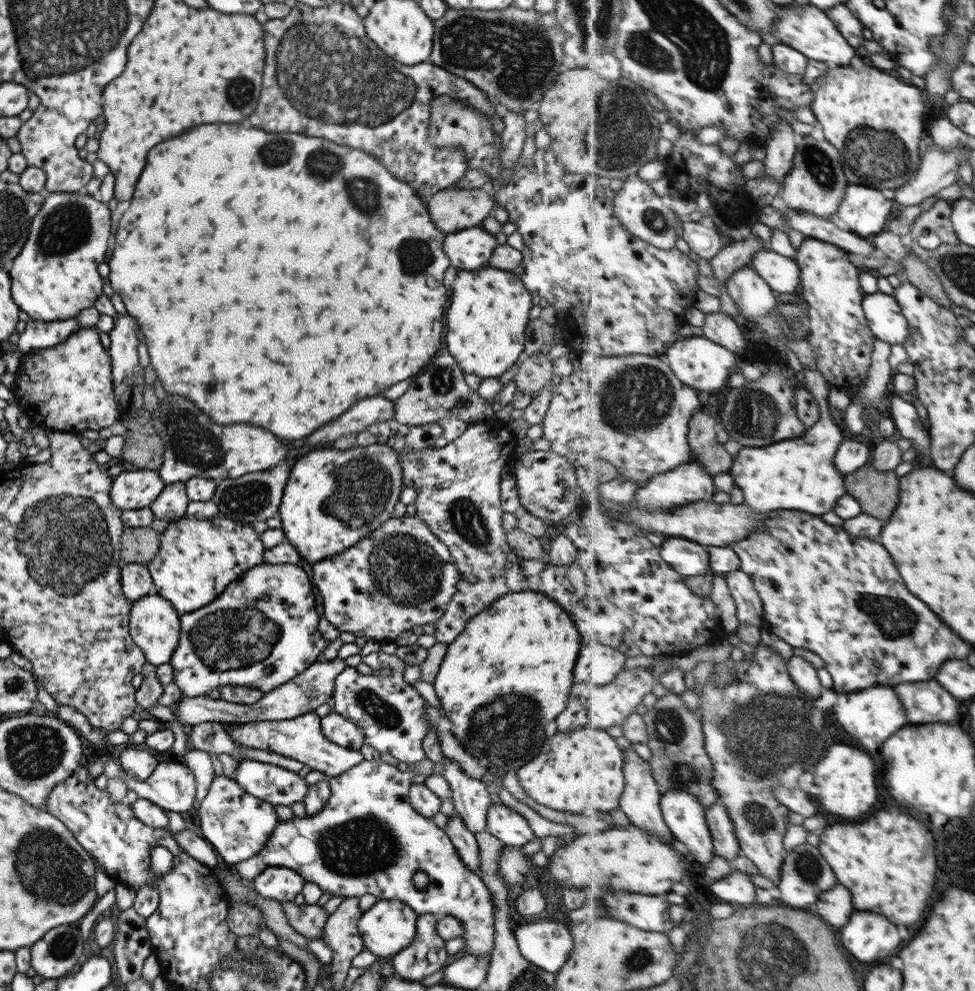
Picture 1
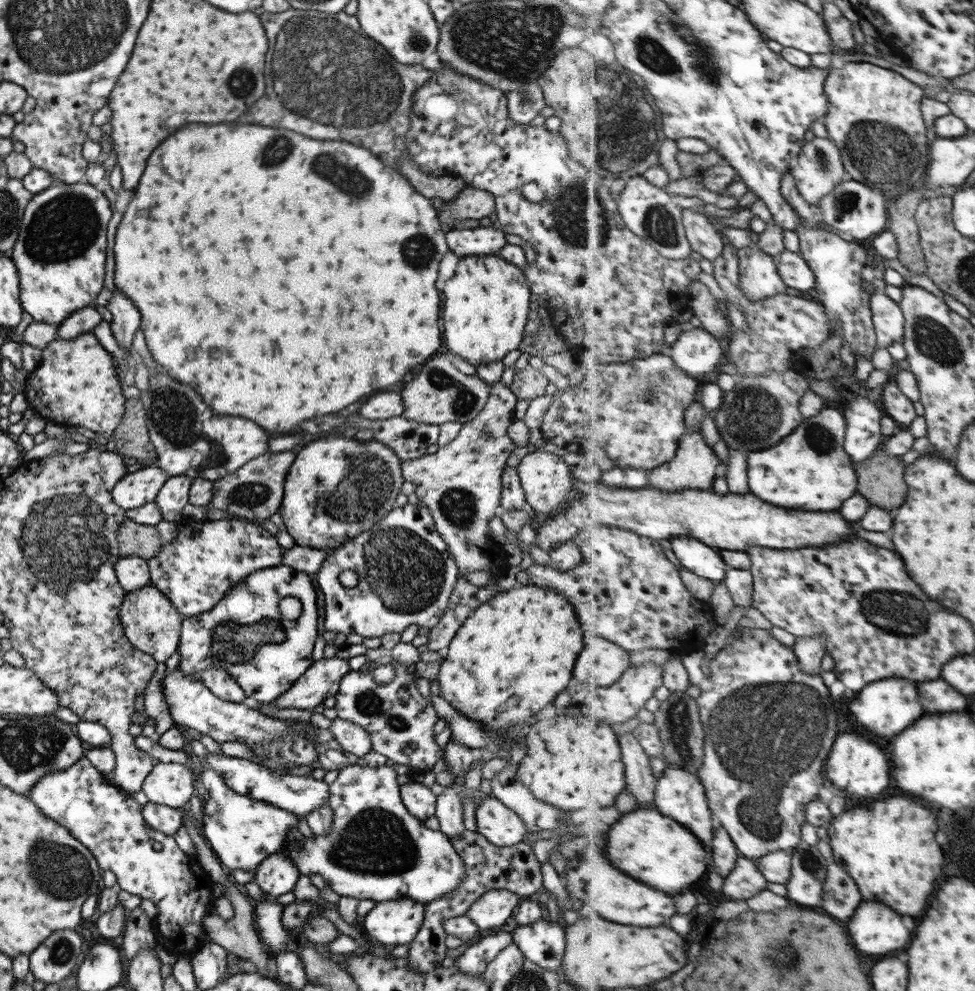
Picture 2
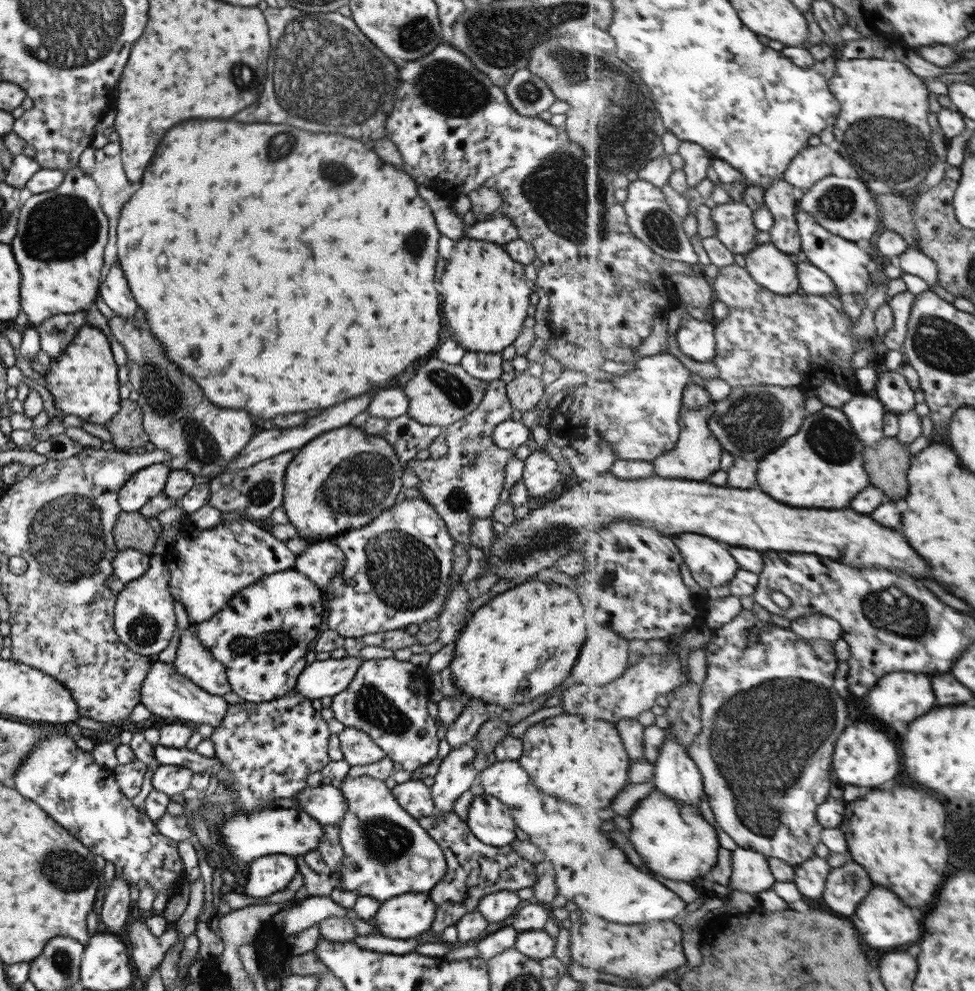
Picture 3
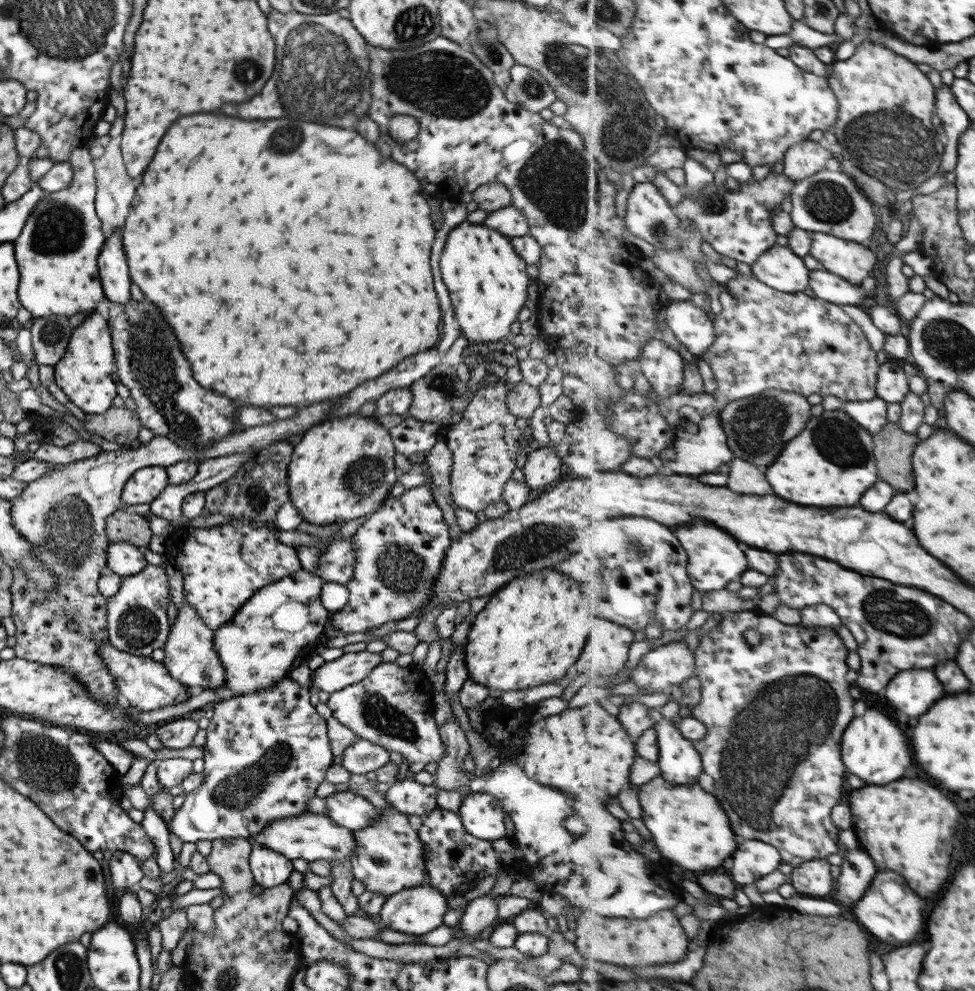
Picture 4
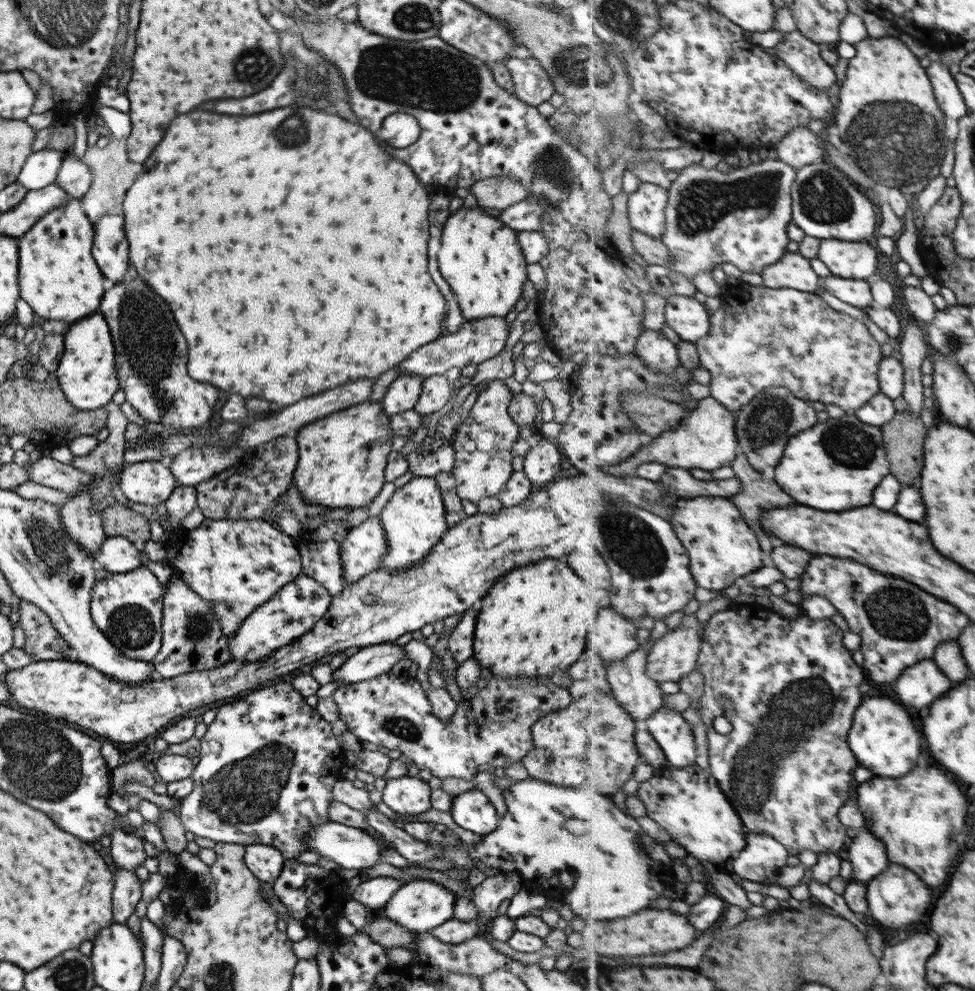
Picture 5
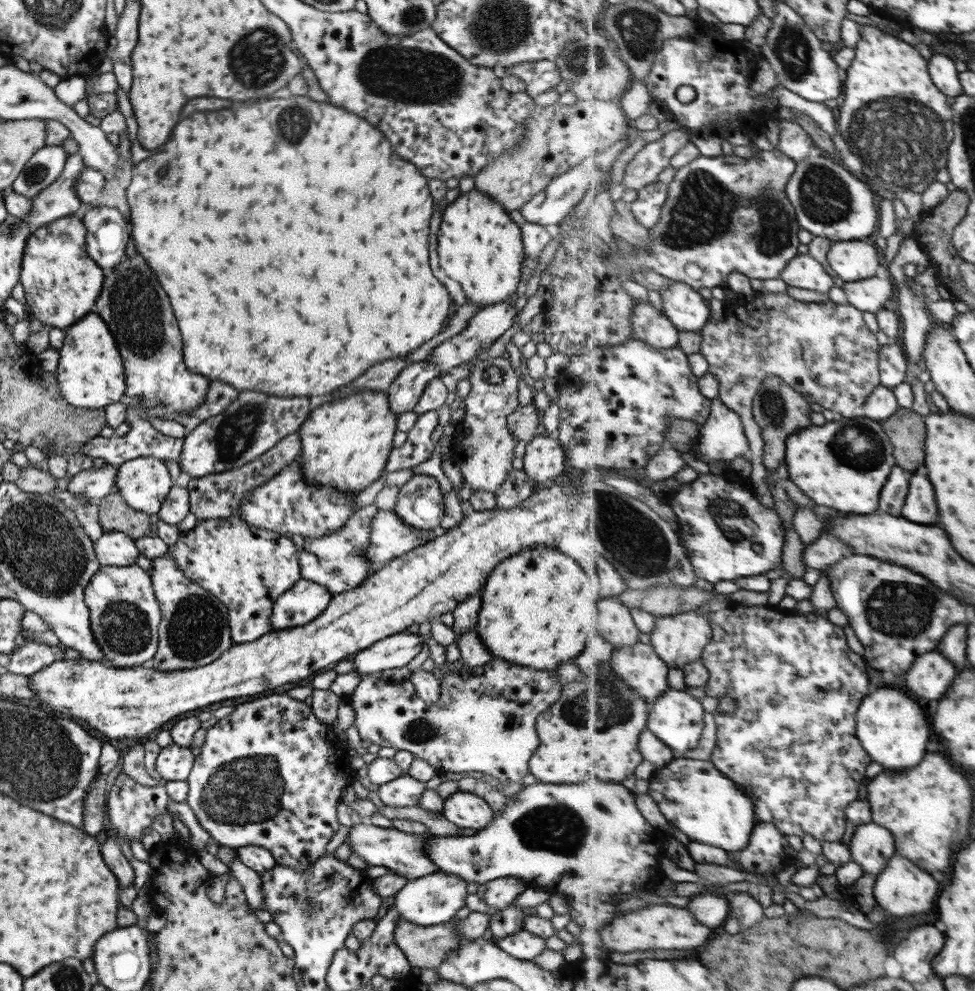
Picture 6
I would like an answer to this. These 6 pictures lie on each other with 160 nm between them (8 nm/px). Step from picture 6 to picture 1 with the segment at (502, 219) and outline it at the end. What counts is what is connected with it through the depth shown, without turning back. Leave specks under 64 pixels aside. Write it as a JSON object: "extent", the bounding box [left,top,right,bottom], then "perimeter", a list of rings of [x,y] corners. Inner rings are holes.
{"extent":[445,264,532,379],"perimeter":[[[487,264],[475,270],[457,270],[453,284],[446,286],[445,348],[462,372],[482,379],[499,377],[524,350],[524,331],[532,308],[531,293],[513,271]]]}

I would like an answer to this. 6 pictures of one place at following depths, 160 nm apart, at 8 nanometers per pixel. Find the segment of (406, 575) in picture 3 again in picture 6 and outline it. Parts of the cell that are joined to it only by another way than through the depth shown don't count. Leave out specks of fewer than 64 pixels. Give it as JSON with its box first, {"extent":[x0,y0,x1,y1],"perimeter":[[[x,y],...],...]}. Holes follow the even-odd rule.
{"extent":[392,474,443,532],"perimeter":[[[425,474],[413,476],[400,486],[392,512],[399,520],[421,532],[439,531],[443,495],[437,481]]]}

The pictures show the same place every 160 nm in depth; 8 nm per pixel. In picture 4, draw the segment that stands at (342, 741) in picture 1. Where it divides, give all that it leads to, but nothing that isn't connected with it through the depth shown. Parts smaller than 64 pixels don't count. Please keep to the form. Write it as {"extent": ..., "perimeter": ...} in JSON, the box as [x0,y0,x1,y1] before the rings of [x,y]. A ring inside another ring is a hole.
{"extent":[339,738,389,775],"perimeter":[[[357,738],[339,756],[339,764],[350,775],[373,775],[389,762],[388,751],[368,740]]]}

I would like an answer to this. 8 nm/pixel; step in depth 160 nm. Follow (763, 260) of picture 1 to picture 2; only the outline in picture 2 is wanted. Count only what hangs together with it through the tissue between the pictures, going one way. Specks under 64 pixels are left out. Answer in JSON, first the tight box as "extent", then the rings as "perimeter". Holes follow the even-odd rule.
{"extent":[775,249,816,291],"perimeter":[[[785,249],[781,254],[775,256],[775,260],[778,262],[778,269],[783,280],[789,287],[798,291],[816,288],[815,271],[800,252],[795,253]]]}

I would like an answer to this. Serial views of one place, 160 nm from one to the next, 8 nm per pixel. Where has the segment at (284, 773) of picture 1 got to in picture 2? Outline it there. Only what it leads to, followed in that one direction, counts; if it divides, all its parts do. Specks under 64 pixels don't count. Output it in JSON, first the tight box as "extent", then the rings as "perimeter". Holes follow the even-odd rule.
{"extent":[154,744,328,817],"perimeter":[[[156,744],[154,758],[159,762],[171,762],[173,764],[183,764],[191,769],[211,769],[223,779],[223,784],[228,786],[233,792],[246,796],[251,800],[260,800],[287,812],[292,812],[297,816],[304,817],[309,812],[317,810],[322,804],[328,804],[328,784],[311,777],[277,775],[260,766],[256,762],[237,757],[228,757],[222,753],[207,753],[204,759],[198,759],[193,755],[188,747],[179,750],[169,750]]]}

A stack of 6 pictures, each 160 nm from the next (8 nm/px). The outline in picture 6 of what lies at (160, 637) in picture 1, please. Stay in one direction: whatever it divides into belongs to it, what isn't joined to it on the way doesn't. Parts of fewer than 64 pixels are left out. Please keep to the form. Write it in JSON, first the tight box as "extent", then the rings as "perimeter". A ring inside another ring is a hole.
{"extent":[83,565,160,667],"perimeter":[[[136,565],[100,566],[83,591],[89,631],[111,667],[137,667],[151,660],[158,644],[160,612],[148,572]]]}

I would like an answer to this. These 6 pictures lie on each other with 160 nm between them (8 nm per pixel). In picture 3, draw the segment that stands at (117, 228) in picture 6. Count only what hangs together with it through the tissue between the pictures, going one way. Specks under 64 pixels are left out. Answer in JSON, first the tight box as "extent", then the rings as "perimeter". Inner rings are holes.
{"extent":[98,262,137,317],"perimeter":[[[117,262],[111,265],[111,270],[100,280],[98,296],[117,316],[131,317],[137,304],[133,302],[133,296],[125,284],[125,278],[117,266]]]}

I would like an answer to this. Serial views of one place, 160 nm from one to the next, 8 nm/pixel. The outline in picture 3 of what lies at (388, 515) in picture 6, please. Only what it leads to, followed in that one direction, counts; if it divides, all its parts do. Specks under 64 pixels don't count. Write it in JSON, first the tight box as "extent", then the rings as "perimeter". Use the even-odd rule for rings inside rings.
{"extent":[293,540,343,592],"perimeter":[[[332,540],[310,543],[295,557],[293,570],[305,575],[323,592],[330,580],[339,575],[343,567],[343,554]]]}

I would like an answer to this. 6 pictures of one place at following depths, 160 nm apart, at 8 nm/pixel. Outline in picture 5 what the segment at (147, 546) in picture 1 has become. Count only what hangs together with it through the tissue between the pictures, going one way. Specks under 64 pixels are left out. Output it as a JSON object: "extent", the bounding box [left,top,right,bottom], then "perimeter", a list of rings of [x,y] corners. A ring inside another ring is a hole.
{"extent":[102,503,150,545],"perimeter":[[[114,503],[102,512],[102,530],[106,537],[119,536],[136,545],[141,545],[149,539],[150,522],[133,510]]]}

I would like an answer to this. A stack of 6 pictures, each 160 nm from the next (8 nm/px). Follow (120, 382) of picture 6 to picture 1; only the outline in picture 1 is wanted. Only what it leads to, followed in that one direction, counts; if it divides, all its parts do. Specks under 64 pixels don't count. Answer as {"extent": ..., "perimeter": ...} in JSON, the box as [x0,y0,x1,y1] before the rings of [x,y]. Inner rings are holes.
{"extent":[12,328,120,432],"perimeter":[[[93,328],[79,329],[55,346],[34,349],[23,355],[14,373],[12,395],[20,412],[43,430],[99,432],[120,419],[110,370],[109,355],[101,347],[97,333]]]}

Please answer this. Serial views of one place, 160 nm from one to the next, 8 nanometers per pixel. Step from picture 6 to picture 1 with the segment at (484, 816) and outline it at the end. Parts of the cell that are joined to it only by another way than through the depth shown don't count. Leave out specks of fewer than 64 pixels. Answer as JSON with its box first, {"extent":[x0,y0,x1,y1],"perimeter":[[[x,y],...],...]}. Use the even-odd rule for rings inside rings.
{"extent":[485,803,535,847],"perimeter":[[[501,803],[487,807],[485,828],[501,844],[510,847],[521,847],[535,837],[526,817]]]}

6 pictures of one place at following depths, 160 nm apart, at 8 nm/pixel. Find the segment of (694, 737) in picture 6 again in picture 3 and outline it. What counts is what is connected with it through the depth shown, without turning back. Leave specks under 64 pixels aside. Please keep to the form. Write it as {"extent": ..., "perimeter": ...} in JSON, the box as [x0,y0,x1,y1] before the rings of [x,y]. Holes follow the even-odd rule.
{"extent":[655,735,706,806],"perimeter":[[[668,735],[655,765],[655,785],[663,794],[676,801],[699,806],[706,793],[704,776],[683,743]]]}

